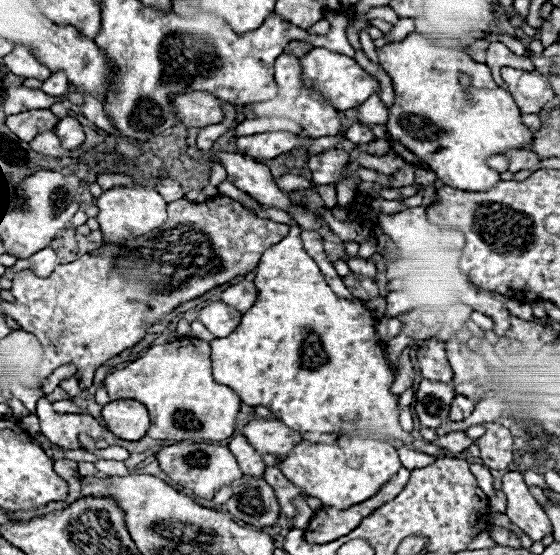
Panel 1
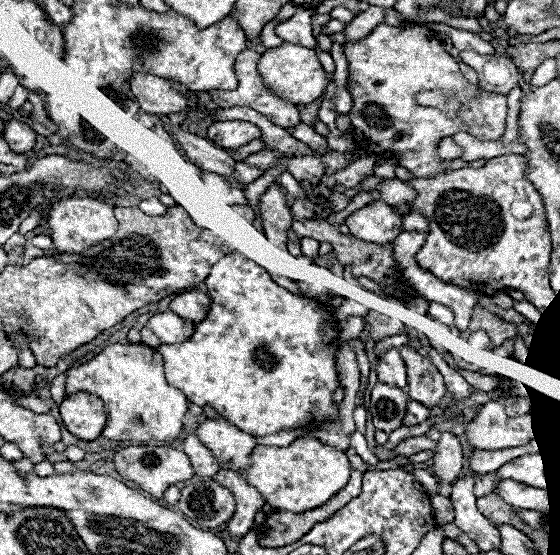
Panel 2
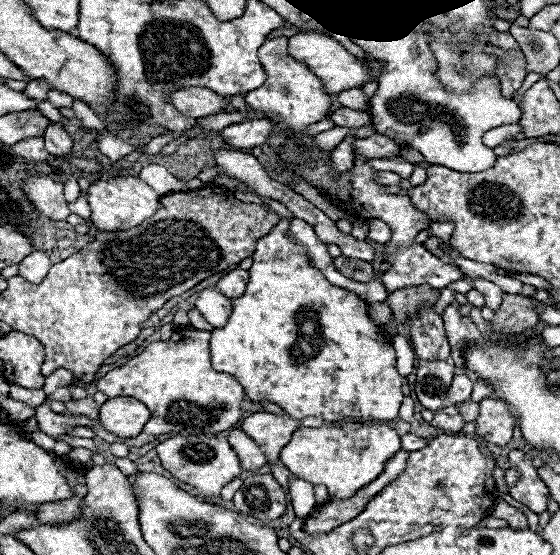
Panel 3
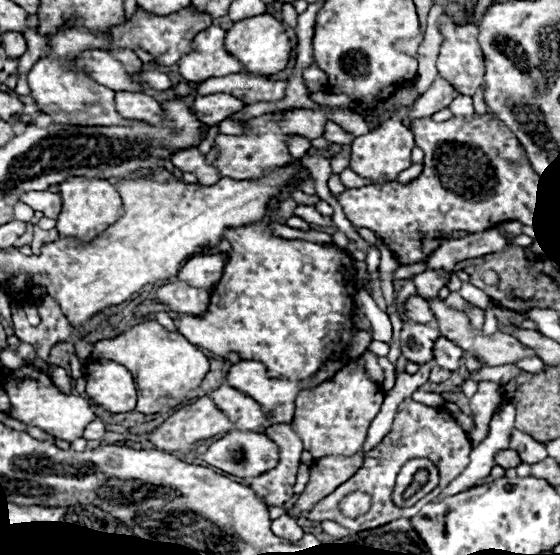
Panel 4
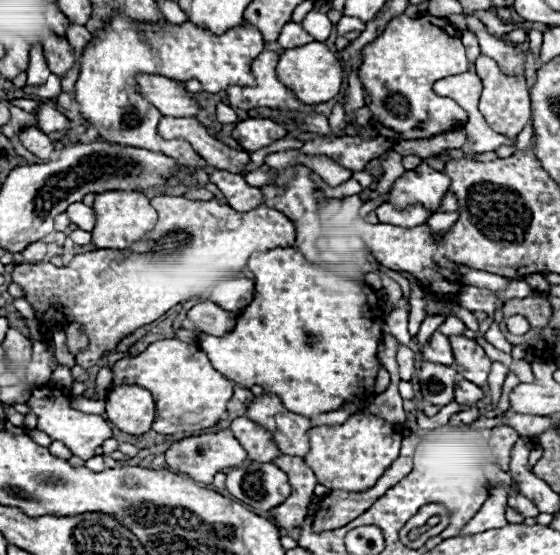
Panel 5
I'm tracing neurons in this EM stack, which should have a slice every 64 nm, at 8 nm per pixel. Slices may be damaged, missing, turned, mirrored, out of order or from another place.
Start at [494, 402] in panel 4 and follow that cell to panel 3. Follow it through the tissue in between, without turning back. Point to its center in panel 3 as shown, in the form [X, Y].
[496, 423]

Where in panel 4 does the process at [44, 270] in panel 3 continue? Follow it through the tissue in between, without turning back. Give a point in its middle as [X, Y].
[6, 236]

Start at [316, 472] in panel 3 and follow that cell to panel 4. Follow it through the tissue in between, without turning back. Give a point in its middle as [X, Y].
[332, 420]

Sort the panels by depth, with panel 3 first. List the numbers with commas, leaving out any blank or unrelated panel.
3, 1, 2, 5, 4

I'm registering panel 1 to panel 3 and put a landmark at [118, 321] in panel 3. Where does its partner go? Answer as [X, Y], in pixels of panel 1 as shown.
[122, 325]

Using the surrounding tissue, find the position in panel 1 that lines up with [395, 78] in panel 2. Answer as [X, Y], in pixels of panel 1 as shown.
[431, 89]

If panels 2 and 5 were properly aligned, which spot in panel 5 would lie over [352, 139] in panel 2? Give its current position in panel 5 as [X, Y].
[377, 130]

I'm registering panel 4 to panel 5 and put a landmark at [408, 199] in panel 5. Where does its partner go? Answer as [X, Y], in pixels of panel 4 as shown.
[371, 160]

